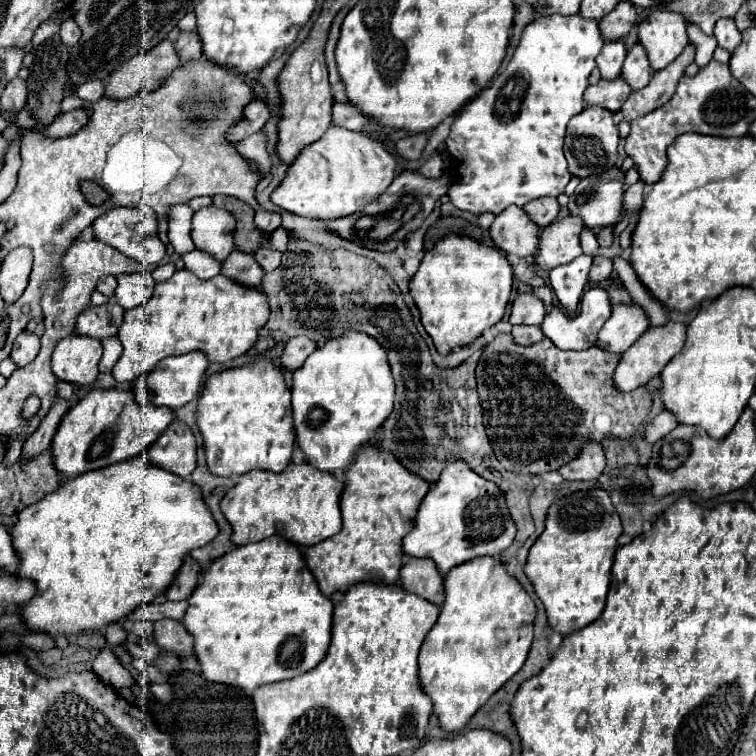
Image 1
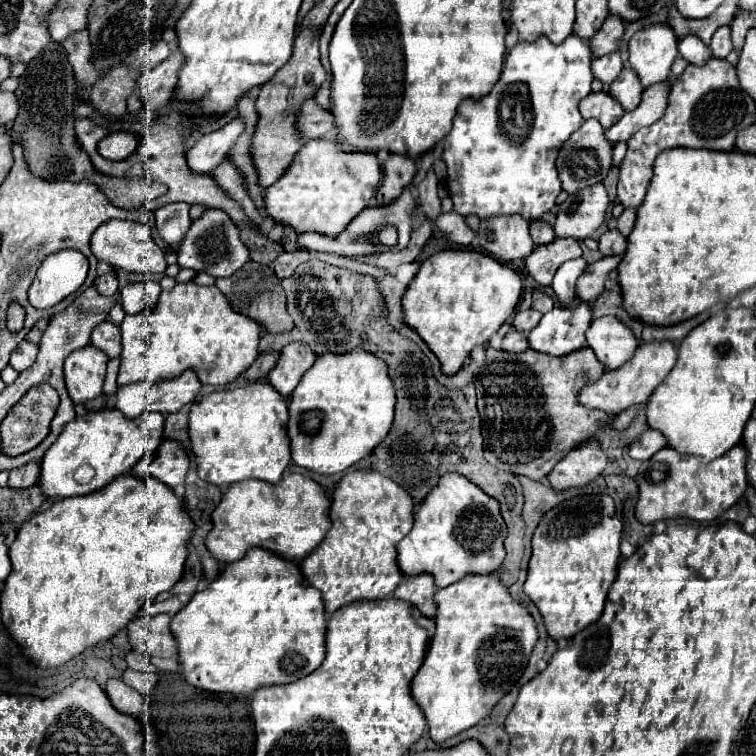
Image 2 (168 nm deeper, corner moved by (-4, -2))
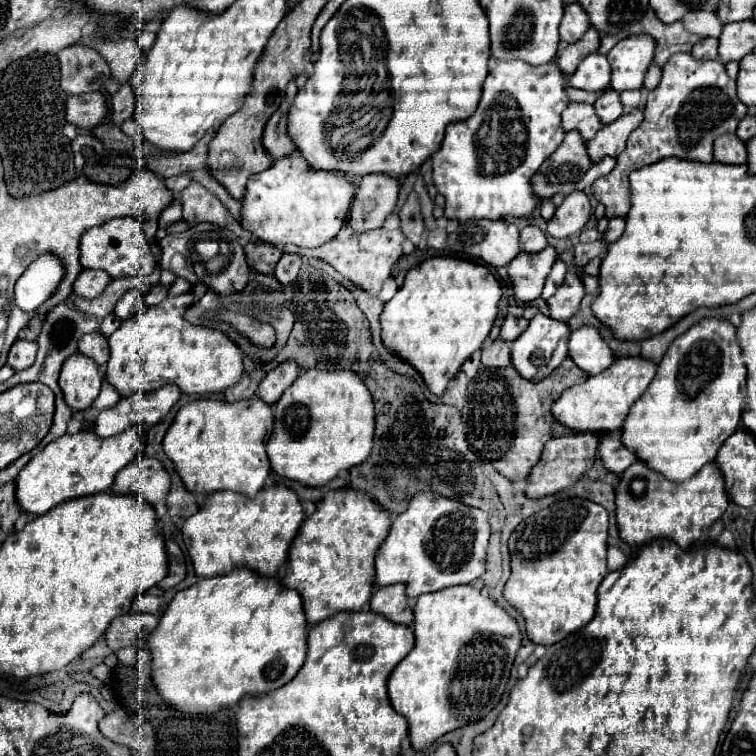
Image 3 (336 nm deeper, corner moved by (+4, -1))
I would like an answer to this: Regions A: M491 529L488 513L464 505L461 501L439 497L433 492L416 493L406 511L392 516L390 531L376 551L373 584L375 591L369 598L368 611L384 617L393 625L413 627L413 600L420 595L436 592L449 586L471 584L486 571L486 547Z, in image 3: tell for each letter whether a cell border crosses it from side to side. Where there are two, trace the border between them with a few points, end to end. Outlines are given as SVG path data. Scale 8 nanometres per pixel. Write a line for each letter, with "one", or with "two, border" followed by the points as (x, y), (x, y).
A: two, border (375, 587), (391, 583), (402, 583), (405, 586), (406, 595), (412, 601)

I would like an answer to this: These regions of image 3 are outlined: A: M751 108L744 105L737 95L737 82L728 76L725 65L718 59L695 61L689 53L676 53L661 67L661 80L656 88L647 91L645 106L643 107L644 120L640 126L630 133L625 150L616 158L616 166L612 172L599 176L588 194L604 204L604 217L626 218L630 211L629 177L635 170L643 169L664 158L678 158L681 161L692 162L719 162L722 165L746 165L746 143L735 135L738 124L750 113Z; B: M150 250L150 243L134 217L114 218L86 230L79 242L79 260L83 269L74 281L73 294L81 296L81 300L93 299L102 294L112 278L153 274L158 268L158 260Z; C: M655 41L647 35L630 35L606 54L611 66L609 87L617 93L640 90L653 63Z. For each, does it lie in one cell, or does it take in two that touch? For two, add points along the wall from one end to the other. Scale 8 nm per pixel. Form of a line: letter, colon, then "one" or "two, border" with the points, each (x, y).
A: two, border (734, 133), (724, 133), (714, 139), (712, 145), (713, 160)
B: two, border (83, 269), (101, 269), (110, 279)
C: one

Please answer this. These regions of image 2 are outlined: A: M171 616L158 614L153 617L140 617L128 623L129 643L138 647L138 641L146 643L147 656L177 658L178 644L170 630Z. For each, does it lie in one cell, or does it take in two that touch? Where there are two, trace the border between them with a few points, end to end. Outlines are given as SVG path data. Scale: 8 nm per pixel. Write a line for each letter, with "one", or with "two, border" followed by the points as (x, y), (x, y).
A: one

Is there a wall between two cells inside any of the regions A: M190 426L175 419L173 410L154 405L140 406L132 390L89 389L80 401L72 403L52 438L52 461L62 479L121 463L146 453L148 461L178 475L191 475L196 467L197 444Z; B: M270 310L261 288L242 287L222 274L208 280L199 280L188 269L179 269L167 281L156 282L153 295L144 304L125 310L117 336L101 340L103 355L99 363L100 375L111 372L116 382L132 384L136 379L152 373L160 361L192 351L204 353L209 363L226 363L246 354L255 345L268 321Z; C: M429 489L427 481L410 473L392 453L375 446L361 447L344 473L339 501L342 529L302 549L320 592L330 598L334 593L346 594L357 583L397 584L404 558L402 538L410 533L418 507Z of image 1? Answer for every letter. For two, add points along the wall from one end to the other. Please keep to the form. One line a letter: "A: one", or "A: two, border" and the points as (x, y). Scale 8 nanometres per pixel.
A: two, border (174, 417), (147, 447), (146, 452)
B: two, border (117, 336), (122, 349), (111, 371)
C: one

